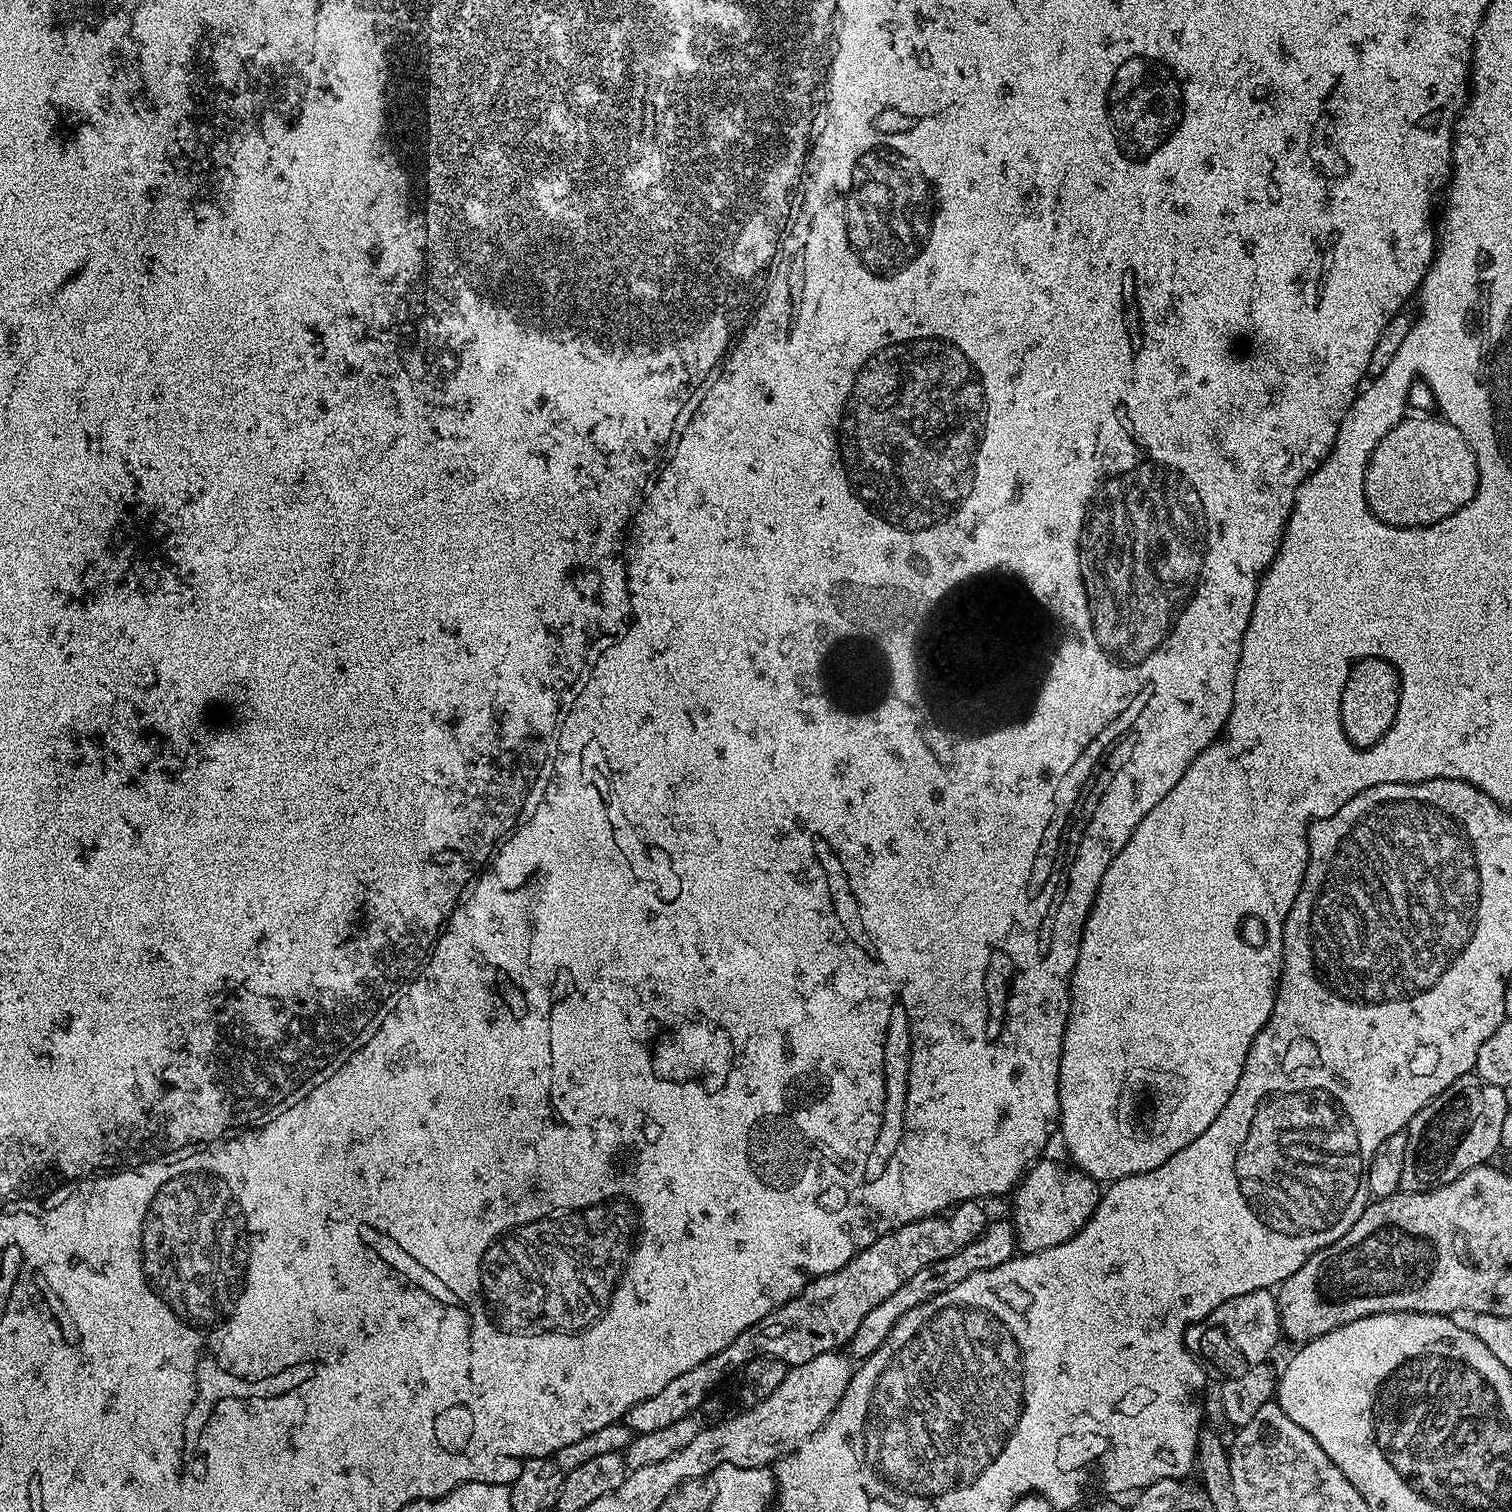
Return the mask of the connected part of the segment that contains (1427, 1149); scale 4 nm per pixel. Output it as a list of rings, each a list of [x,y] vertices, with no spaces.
[[[1469,1074],[1446,1086],[1442,1094],[1422,1106],[1422,1110],[1418,1110],[1418,1114],[1414,1114],[1414,1118],[1408,1123],[1401,1189],[1406,1192],[1429,1192],[1454,1182],[1454,1178],[1466,1174],[1466,1170],[1489,1163],[1493,1159],[1491,1156],[1501,1151],[1502,1122],[1509,1110],[1510,1105],[1506,1102],[1504,1090],[1498,1086],[1490,1086],[1490,1082],[1486,1082],[1481,1076]]]

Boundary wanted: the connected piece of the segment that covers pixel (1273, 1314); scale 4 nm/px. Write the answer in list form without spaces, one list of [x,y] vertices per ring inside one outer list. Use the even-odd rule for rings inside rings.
[[[1259,1288],[1250,1294],[1238,1294],[1238,1298],[1222,1302],[1222,1306],[1215,1308],[1206,1319],[1192,1324],[1184,1332],[1184,1345],[1201,1361],[1214,1359],[1217,1348],[1220,1352],[1237,1352],[1248,1366],[1263,1365],[1279,1340],[1282,1340],[1282,1329],[1278,1296],[1267,1288]]]

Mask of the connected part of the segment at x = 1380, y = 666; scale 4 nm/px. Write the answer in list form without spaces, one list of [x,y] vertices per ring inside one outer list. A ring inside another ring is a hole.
[[[1368,656],[1357,660],[1348,671],[1342,690],[1340,717],[1344,733],[1356,748],[1369,748],[1381,743],[1390,726],[1396,722],[1396,711],[1400,701],[1400,675],[1393,664]]]

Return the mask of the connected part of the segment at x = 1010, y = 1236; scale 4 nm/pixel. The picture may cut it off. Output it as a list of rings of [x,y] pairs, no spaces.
[[[993,1219],[989,1223],[988,1230],[983,1232],[977,1240],[970,1242],[970,1246],[962,1246],[962,1250],[958,1250],[958,1254],[950,1254],[950,1258],[942,1258],[938,1262],[918,1270],[918,1274],[914,1274],[914,1278],[910,1278],[910,1282],[902,1282],[902,1286],[898,1286],[898,1290],[894,1290],[894,1294],[890,1294],[890,1298],[886,1298],[886,1302],[874,1306],[874,1310],[870,1310],[870,1314],[866,1314],[866,1318],[862,1318],[862,1326],[858,1326],[858,1330],[854,1334],[850,1345],[851,1359],[862,1362],[867,1356],[874,1354],[874,1350],[878,1350],[878,1346],[882,1346],[882,1342],[886,1342],[886,1338],[894,1330],[898,1318],[902,1318],[902,1314],[914,1310],[914,1306],[922,1306],[922,1302],[942,1294],[942,1290],[950,1290],[950,1286],[962,1282],[962,1278],[970,1278],[970,1274],[978,1274],[978,1270],[990,1270],[994,1266],[1002,1266],[1002,1262],[1011,1260],[1013,1256],[1017,1255],[1017,1252],[1016,1231],[1012,1229],[1011,1219]]]

